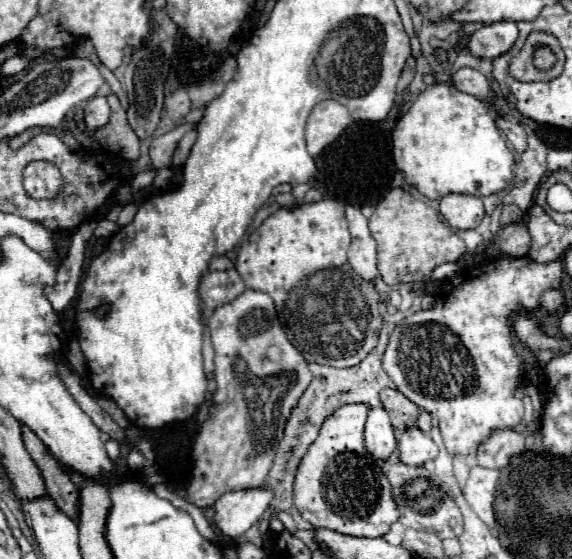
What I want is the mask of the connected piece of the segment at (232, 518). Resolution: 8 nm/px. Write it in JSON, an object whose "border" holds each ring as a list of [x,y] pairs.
{"border":[[[246,488],[246,490],[232,490],[222,494],[214,504],[214,520],[216,528],[230,536],[238,538],[244,534],[270,506],[274,498],[272,488]]]}

